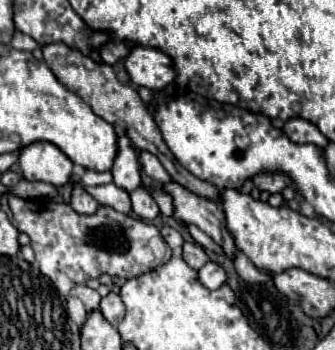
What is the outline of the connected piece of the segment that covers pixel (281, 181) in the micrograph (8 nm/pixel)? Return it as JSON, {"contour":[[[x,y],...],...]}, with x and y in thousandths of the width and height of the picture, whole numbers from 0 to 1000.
{"contour":[[[776,497],[758,503],[752,520],[776,549],[806,549],[806,554],[842,549],[842,537],[866,526],[866,514],[848,497]]]}

